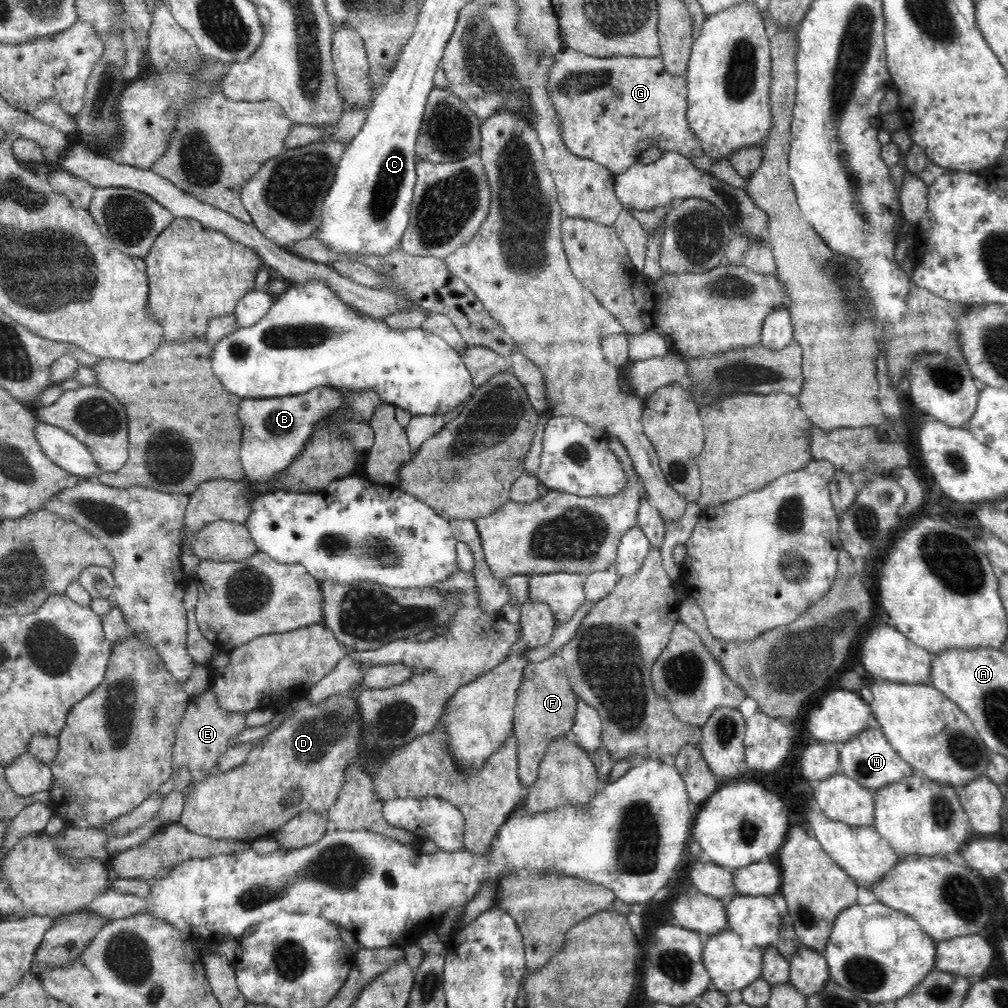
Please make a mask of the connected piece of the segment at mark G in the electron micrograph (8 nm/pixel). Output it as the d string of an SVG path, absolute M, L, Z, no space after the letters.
M564 47L553 59L547 76L548 94L561 120L561 136L572 154L605 166L613 175L628 170L637 161L640 152L652 146L660 148L662 152L674 150L687 157L704 155L700 141L687 121L686 77L674 76L665 70L661 56L596 58Z

